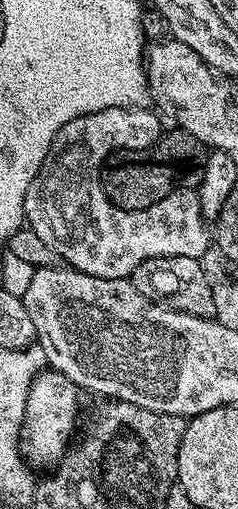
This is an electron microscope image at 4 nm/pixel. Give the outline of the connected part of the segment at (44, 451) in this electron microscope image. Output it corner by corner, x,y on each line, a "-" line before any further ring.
45,370
32,379
30,394
26,398
24,426
20,429
20,454
33,469
51,469
68,451
74,440
72,431
76,428
76,415
80,412
80,396
81,389
61,372

